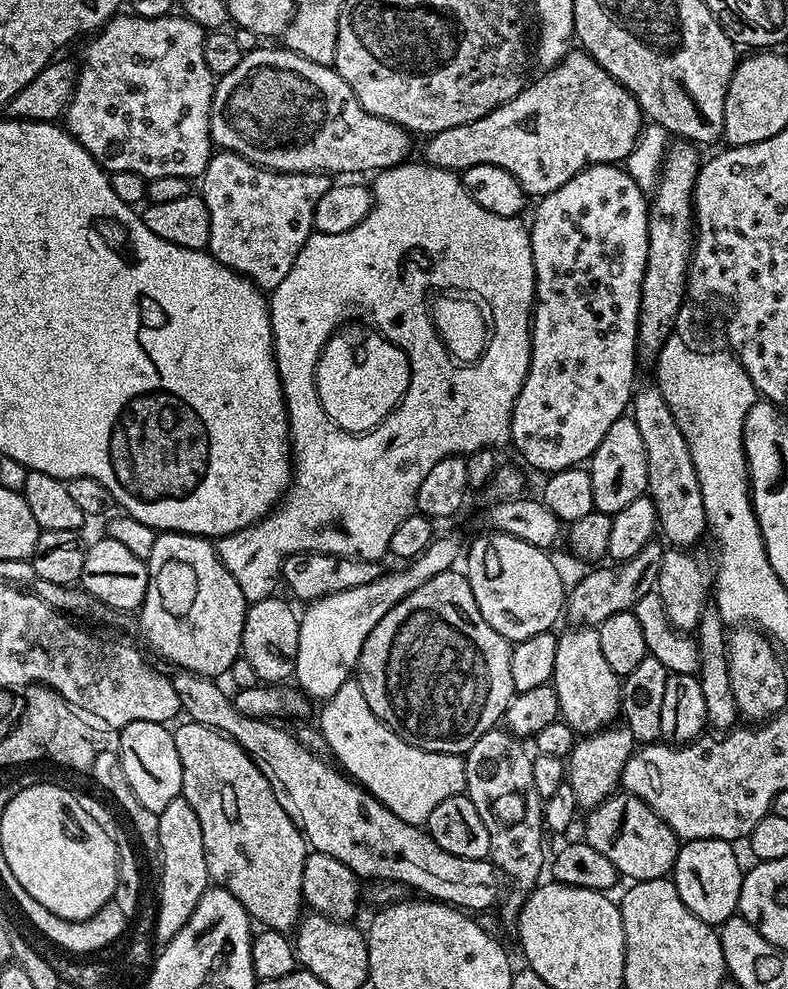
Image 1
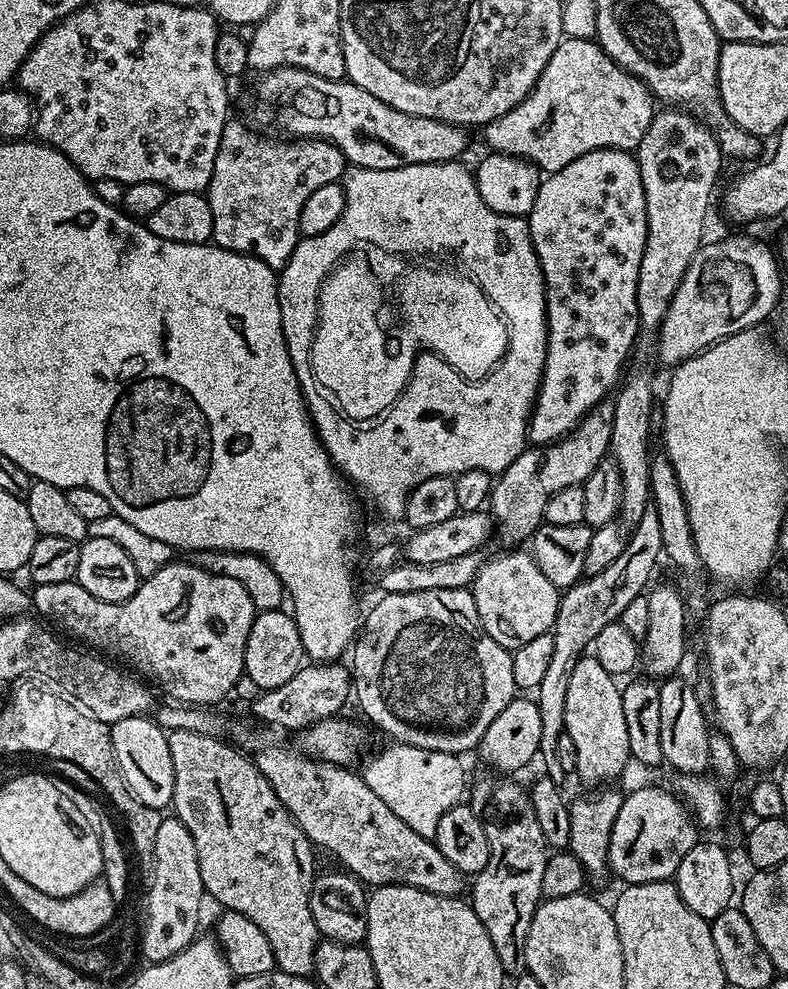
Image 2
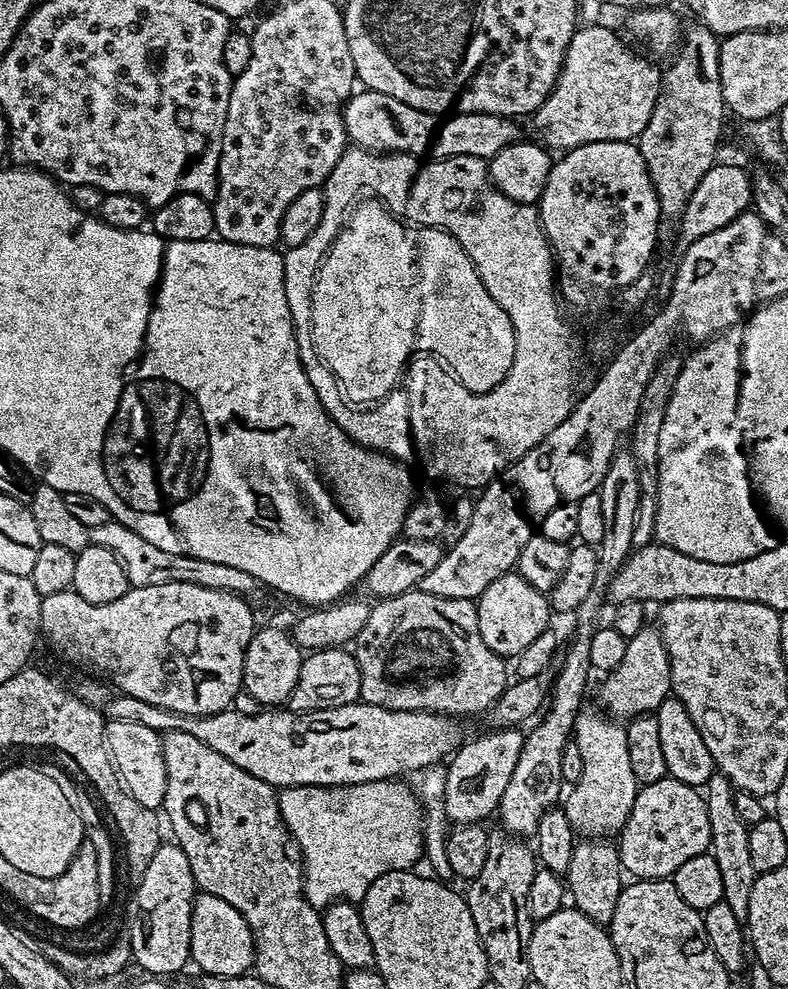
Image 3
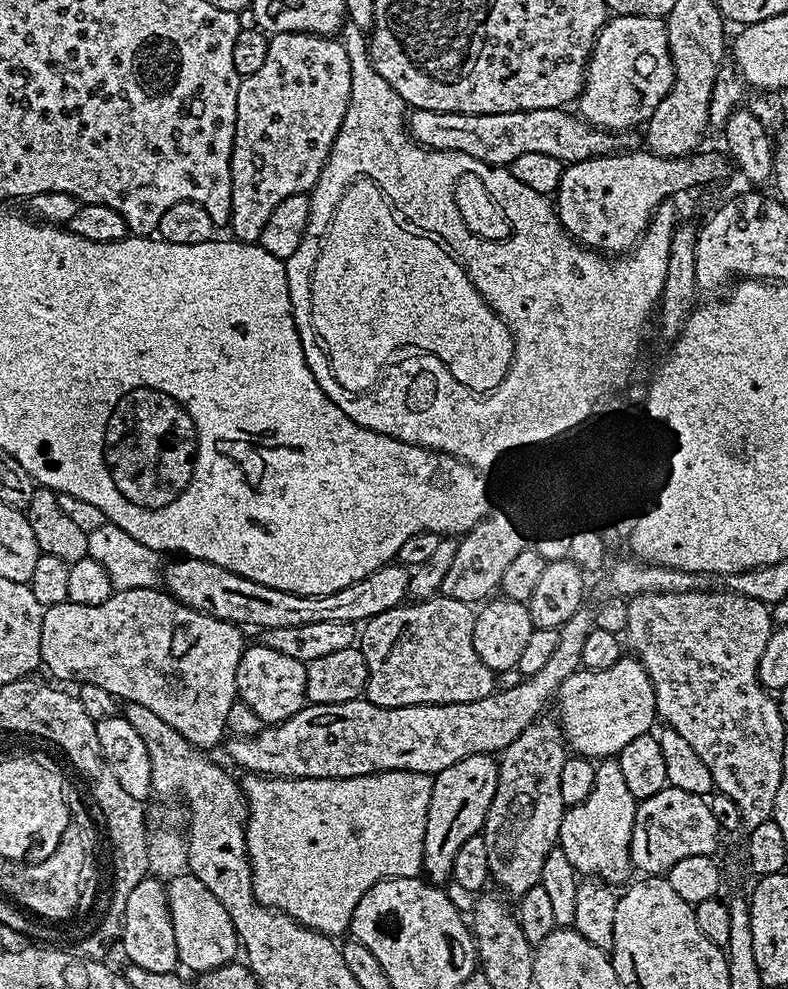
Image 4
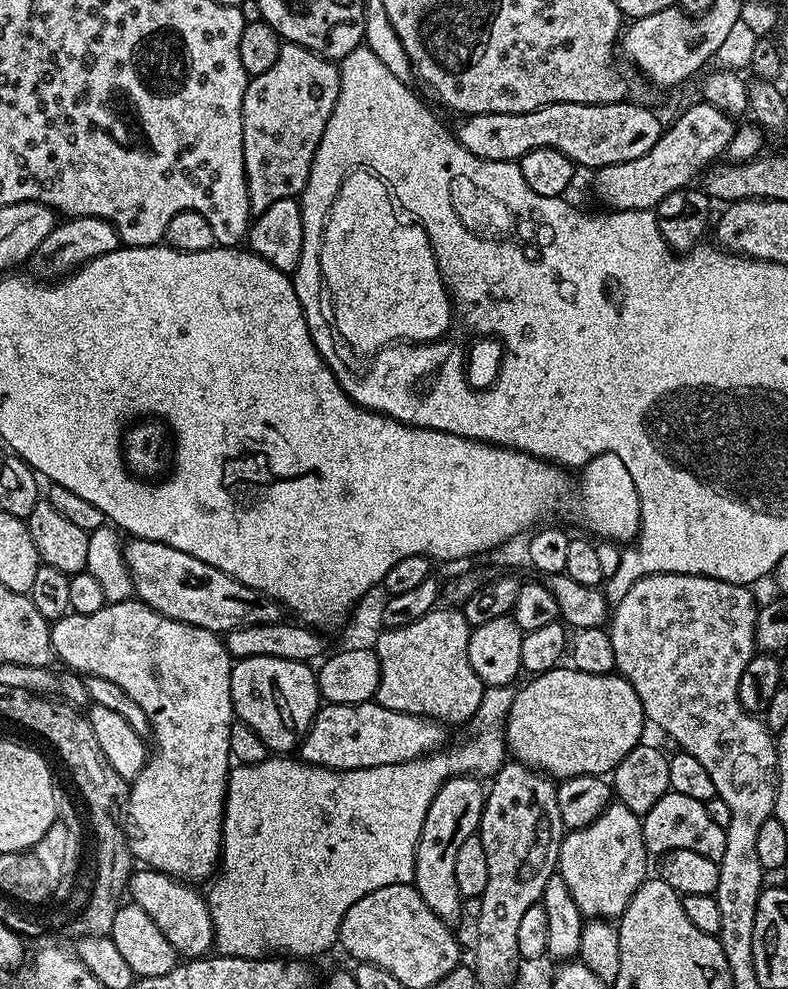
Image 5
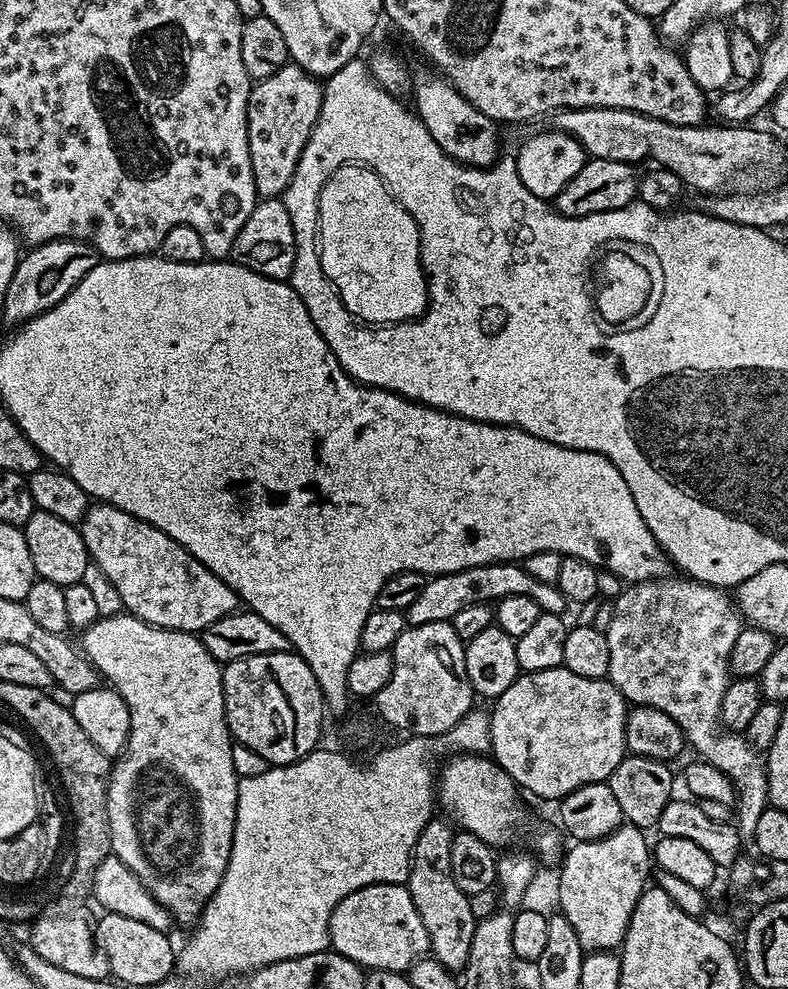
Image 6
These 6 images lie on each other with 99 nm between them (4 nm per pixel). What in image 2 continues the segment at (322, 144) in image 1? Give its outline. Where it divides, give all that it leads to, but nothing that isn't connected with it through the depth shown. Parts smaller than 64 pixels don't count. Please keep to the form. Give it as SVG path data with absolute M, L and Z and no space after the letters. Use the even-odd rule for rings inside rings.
M273 68L257 80L252 92L252 120L257 129L297 141L328 140L357 168L394 170L411 164L447 164L459 161L468 148L467 131L461 125L402 114L347 79L327 80L301 68Z

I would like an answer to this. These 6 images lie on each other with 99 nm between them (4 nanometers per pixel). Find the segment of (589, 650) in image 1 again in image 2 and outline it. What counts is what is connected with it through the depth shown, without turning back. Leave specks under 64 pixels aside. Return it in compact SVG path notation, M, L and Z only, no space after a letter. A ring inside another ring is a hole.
M584 654L580 657L580 660L577 662L577 665L574 666L573 673L570 674L570 686L569 690L566 693L566 708L565 708L565 724L564 732L567 736L574 741L574 750L578 754L578 762L576 763L575 775L580 776L580 780L584 786L608 786L613 782L616 782L616 779L624 772L624 767L627 764L630 764L630 757L632 751L630 750L630 734L626 734L626 714L622 714L622 688L618 683L617 677L611 676L605 668L602 667L602 662L598 662L595 656L591 654Z

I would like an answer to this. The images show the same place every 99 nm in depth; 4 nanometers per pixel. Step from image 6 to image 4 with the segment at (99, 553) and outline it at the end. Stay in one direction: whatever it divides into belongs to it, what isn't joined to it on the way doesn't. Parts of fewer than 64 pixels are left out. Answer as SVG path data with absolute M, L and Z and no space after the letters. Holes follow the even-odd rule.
M191 558L173 560L176 561L169 568L167 565L162 572L162 584L168 595L202 614L237 626L249 624L255 630L306 626L309 622L346 622L359 625L373 620L378 614L386 614L386 610L399 608L408 596L410 572L399 562L383 564L381 568L374 570L374 574L366 574L366 578L350 582L350 586L342 586L342 590L334 590L334 594L299 596L286 590L262 586L262 582L250 582L250 578L242 578L222 566L214 566L214 562Z

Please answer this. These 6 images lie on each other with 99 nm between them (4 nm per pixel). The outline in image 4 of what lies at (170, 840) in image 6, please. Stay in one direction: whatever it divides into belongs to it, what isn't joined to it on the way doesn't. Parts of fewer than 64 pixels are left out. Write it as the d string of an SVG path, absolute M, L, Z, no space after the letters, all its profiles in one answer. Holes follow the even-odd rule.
M159 587L139 588L138 590L126 590L125 592L113 591L112 596L106 598L106 602L102 602L98 606L67 603L45 608L44 617L42 618L40 662L45 669L48 667L50 675L57 676L57 678L52 677L57 681L76 679L76 682L80 684L102 686L102 690L110 690L110 694L114 694L121 701L141 704L150 710L154 710L154 714L158 714L158 718L162 718L162 722L166 722L166 726L174 726L174 730L178 730L178 734L182 734L182 738L186 738L201 750L212 750L208 748L214 747L220 739L222 739L221 741L225 739L228 727L226 714L230 714L230 706L238 699L236 694L238 662L242 658L246 647L246 641L244 641L244 636L240 632L243 631L237 625L202 614L198 610L178 602L174 597L168 595L167 591L161 590Z

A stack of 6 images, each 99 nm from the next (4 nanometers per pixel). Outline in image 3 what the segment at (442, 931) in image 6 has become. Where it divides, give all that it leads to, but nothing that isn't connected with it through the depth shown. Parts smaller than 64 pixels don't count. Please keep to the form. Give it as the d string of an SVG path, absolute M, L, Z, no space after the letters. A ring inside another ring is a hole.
M519 727L485 731L485 736L461 744L460 751L447 761L444 815L453 825L487 821L487 816L499 809L502 794L506 794L506 785L514 775L514 766L518 766L518 754L522 754L525 733L520 731Z

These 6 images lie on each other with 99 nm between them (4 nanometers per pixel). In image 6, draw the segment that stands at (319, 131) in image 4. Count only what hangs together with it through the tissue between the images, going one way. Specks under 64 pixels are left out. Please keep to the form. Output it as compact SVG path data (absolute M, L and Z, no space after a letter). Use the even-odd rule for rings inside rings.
M291 62L284 64L282 70L278 70L278 74L270 74L270 78L253 83L252 92L248 95L248 141L250 142L250 166L254 170L257 197L283 197L284 187L290 182L298 166L298 158L302 158L302 150L314 130L314 122L318 122L323 97L324 84L317 77Z

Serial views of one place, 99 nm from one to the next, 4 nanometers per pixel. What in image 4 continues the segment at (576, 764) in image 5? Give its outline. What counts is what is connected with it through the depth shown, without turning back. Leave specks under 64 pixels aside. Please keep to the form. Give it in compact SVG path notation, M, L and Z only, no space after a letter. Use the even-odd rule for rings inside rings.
M621 655L614 666L606 666L606 670L581 670L570 674L562 682L560 689L554 696L554 704L560 707L558 723L564 730L567 747L577 756L589 758L616 758L627 744L634 742L634 738L642 738L653 731L652 723L657 723L656 699L654 686L650 682L650 674L642 666L639 658L631 655Z

